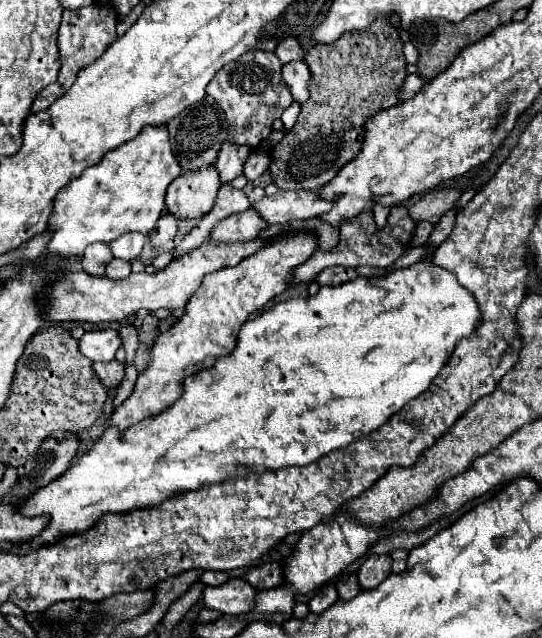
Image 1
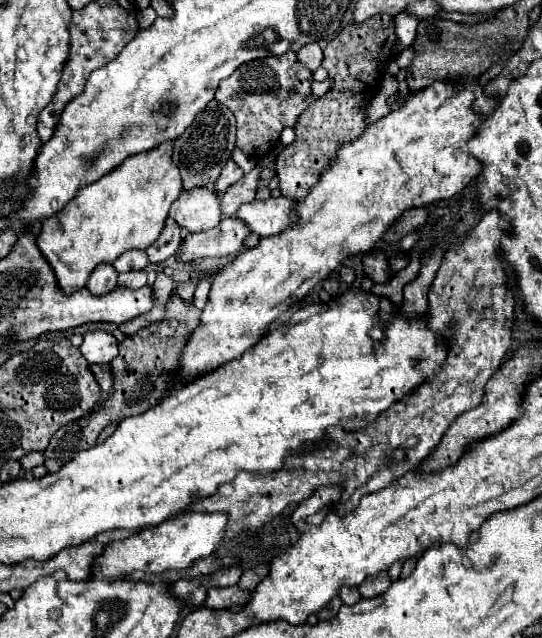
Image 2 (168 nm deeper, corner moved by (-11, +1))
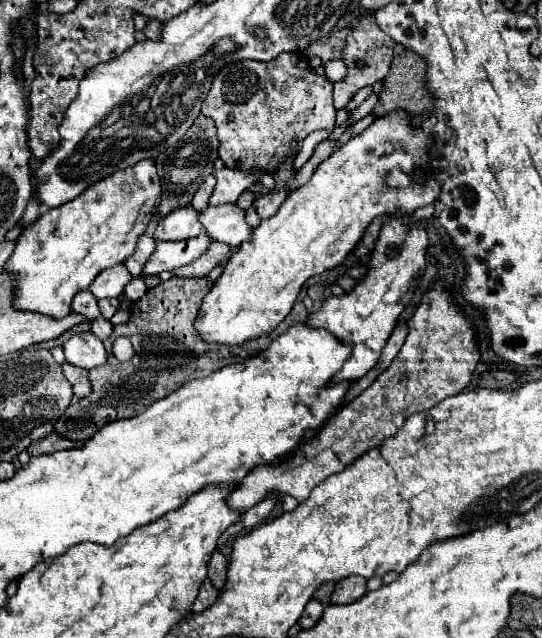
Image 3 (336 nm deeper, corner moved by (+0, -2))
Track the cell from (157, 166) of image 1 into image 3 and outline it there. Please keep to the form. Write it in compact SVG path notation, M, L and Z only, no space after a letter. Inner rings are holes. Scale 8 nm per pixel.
M151 159L151 161L139 161L137 165L123 169L121 173L113 173L89 185L89 189L85 189L81 197L75 197L73 201L43 213L35 223L27 225L21 231L15 251L5 265L7 271L17 273L19 277L19 285L15 293L17 309L43 313L55 319L65 317L71 311L71 299L77 291L87 289L103 269L113 267L115 263L121 263L133 255L137 247L137 239L145 233L147 225L155 219L159 205L161 205L161 179L157 175L155 161Z

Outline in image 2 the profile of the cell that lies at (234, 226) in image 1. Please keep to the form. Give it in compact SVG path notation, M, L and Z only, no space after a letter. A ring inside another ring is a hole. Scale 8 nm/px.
M222 218L222 222L200 234L186 234L178 252L178 262L192 262L206 256L238 256L244 248L244 238L250 234L244 222Z

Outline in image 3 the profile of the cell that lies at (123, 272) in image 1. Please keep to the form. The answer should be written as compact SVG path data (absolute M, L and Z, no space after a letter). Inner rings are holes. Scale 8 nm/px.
M105 297L99 301L99 309L101 309L101 317L111 319L115 315L115 311L119 309L119 299L115 297Z

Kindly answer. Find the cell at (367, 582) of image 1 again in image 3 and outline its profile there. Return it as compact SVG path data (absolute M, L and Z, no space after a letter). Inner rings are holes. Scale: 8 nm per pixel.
M353 575L349 579L343 579L335 585L335 593L331 595L331 603L353 603L359 597L363 597L367 593L367 579Z

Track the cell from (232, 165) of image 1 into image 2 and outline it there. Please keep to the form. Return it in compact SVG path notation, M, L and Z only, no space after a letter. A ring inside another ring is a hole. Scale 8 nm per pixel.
M228 160L228 162L224 164L224 168L222 168L218 180L214 182L214 190L216 190L216 194L222 196L224 190L226 190L228 186L232 186L234 182L238 182L238 178L242 178L242 174L244 174L244 172L242 172L232 160Z

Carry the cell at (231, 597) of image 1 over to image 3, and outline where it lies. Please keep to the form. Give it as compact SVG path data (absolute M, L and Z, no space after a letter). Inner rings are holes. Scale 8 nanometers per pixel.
M205 579L203 585L199 587L199 595L193 603L193 613L201 613L201 611L209 609L211 605L215 605L217 597L219 597L219 591L213 587L213 583L209 579Z

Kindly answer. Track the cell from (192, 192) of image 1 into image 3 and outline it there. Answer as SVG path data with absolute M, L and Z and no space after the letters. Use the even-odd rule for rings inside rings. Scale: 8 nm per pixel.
M187 205L177 207L169 215L165 215L157 227L153 237L159 241L181 241L189 237L197 237L203 231L203 225L199 221L199 213Z

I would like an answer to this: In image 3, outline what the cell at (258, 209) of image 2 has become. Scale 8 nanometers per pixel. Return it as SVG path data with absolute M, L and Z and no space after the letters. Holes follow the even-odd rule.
M239 205L207 207L207 211L199 213L199 219L209 237L223 241L229 247L239 247L253 237L253 227L245 221L245 211Z

